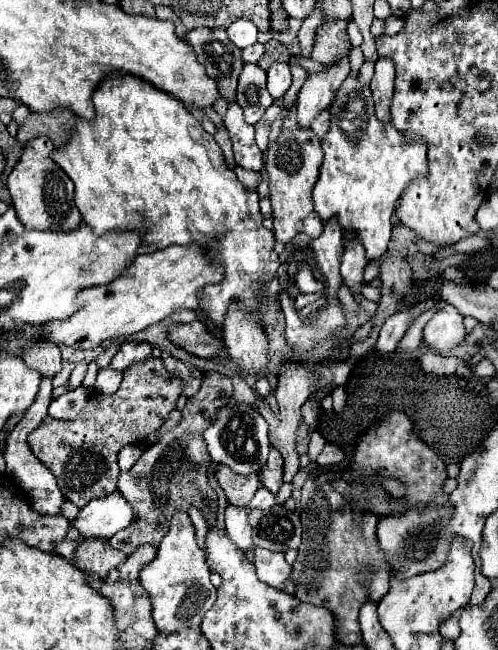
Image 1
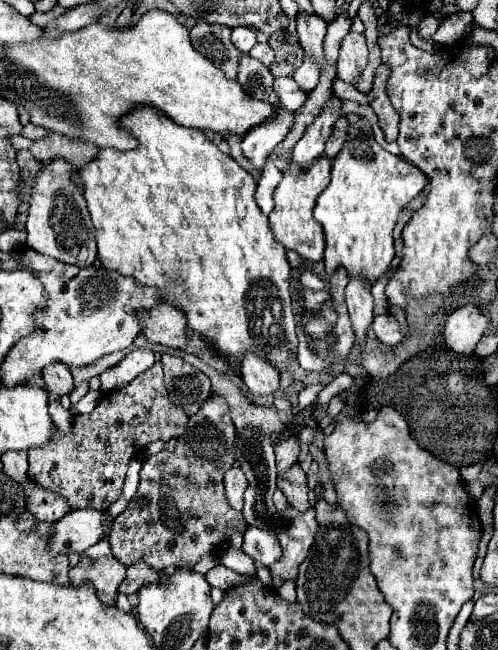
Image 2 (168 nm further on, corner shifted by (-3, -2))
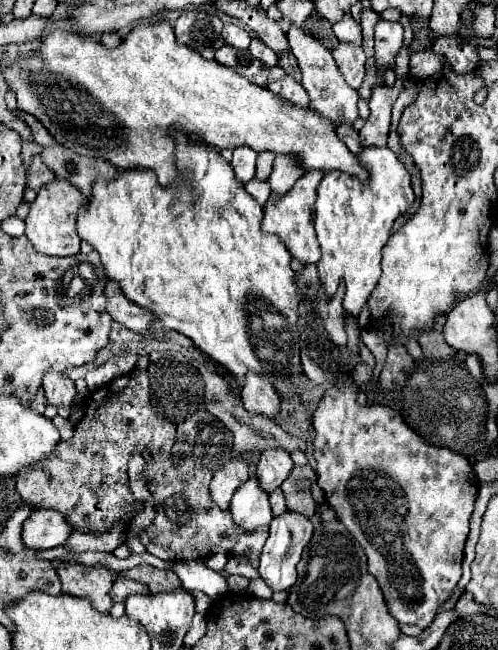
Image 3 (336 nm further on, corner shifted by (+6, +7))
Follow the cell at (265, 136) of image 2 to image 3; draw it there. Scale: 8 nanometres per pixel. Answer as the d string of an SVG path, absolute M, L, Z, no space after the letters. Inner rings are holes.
M248 146L234 148L232 166L234 166L234 172L236 172L240 182L248 182L250 178L254 178L254 174L256 174L256 156L258 154Z

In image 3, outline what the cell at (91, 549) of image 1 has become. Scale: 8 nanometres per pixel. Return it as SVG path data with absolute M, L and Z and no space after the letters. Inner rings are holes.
M64 562L58 570L62 592L72 596L86 596L92 600L92 606L100 612L108 612L112 606L110 588L114 582L114 572L104 566L82 566L82 564L70 564Z

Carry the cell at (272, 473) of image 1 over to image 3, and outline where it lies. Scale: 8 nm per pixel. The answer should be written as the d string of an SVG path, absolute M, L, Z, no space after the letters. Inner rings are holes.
M308 464L292 468L290 476L280 486L284 496L286 496L288 510L298 512L298 514L306 514L306 516L314 514L316 504L314 504L312 494L310 494L310 486L314 482L316 482L316 474Z

